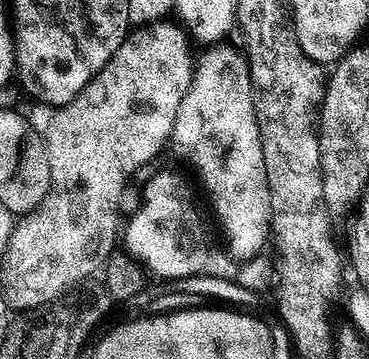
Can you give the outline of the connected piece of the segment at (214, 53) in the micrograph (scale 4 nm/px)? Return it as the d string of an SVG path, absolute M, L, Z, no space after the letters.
M216 43L205 51L204 54L199 54L198 60L194 65L194 72L192 74L192 82L186 91L186 95L182 99L182 103L178 107L178 115L174 119L174 127L172 128L172 136L170 138L170 149L173 149L186 164L192 165L192 169L196 172L195 180L201 181L204 184L204 189L208 192L208 201L216 208L216 221L221 225L220 229L224 232L224 241L232 248L232 253L237 259L247 259L257 256L258 251L266 245L266 234L270 229L270 220L272 218L272 208L270 207L270 191L268 186L264 184L266 171L264 170L264 156L262 155L262 139L260 138L260 122L256 112L256 102L252 92L252 80L248 74L247 60L239 48L231 49L228 43Z

